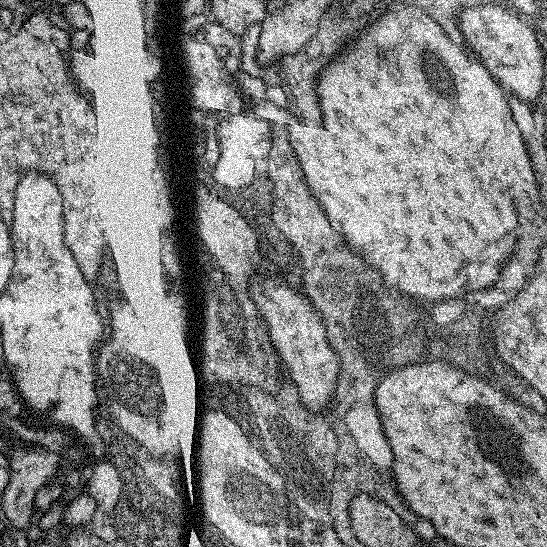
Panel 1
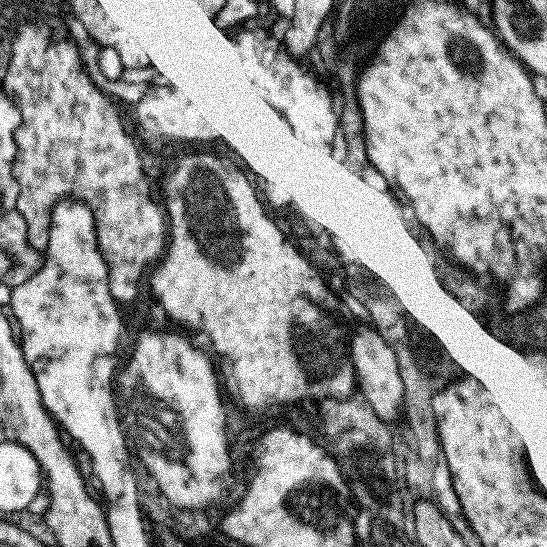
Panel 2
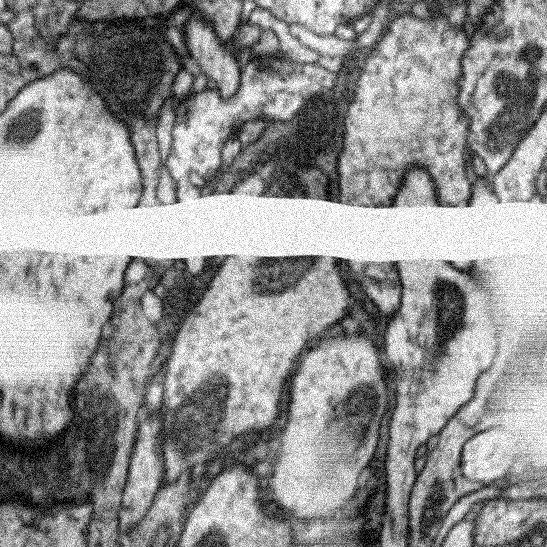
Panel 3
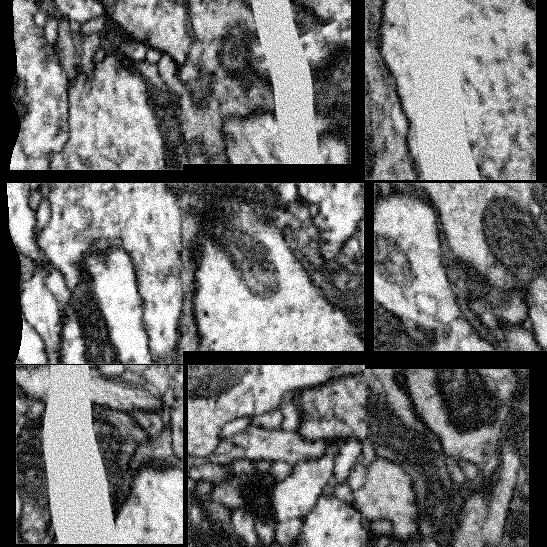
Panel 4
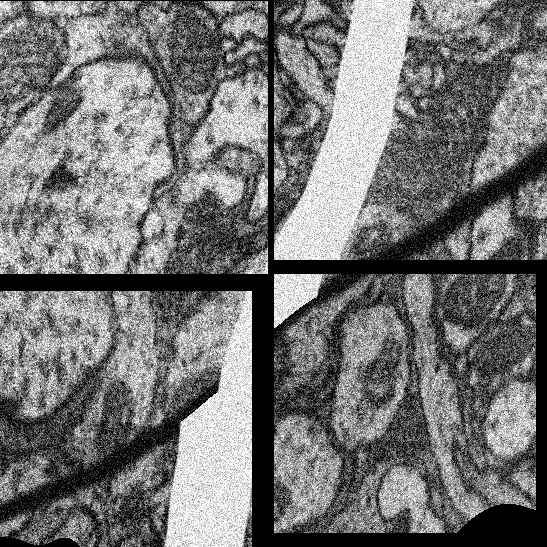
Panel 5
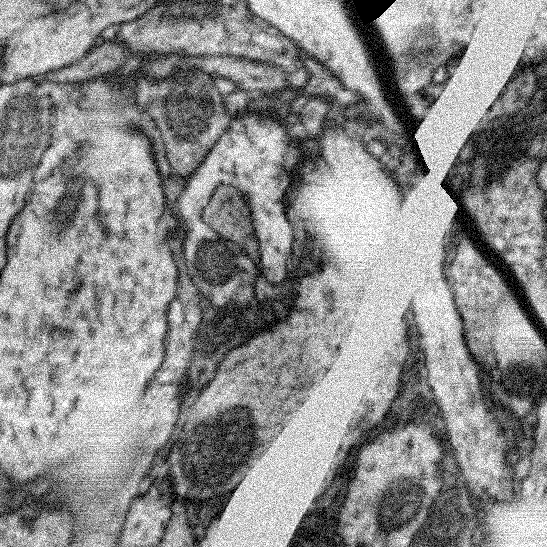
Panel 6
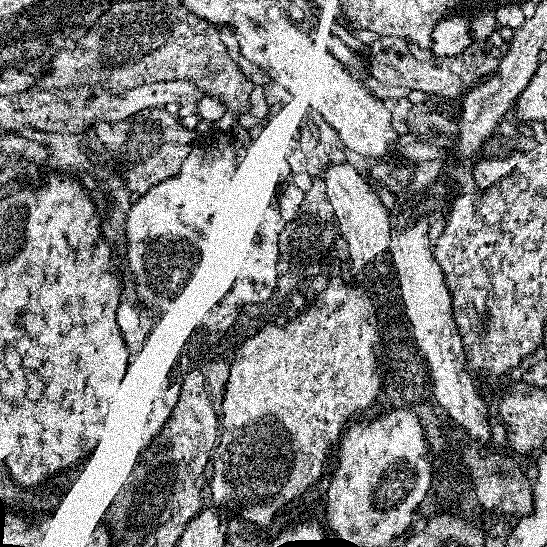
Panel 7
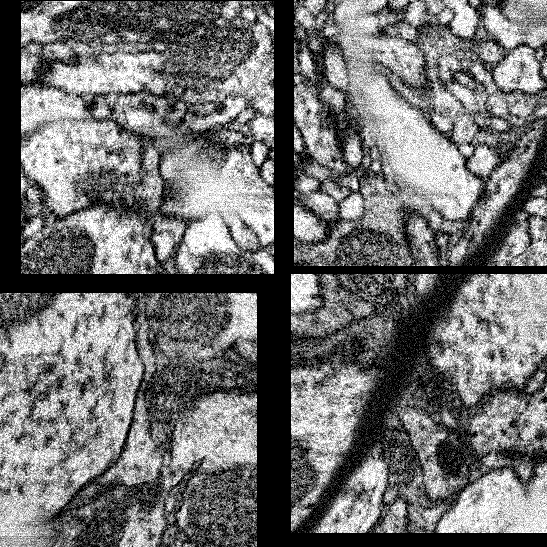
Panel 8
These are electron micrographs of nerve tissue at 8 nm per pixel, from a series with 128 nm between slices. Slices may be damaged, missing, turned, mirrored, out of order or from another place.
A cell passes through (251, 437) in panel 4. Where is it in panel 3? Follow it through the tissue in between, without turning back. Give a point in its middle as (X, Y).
(246, 36)

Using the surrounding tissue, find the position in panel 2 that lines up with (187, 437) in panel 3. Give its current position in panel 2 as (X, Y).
(340, 384)

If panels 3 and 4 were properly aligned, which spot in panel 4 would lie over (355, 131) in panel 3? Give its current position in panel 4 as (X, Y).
(156, 149)

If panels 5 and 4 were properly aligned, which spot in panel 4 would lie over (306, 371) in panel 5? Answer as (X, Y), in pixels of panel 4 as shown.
(483, 275)

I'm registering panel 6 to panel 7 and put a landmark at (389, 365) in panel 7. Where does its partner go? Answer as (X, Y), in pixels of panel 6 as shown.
(397, 398)

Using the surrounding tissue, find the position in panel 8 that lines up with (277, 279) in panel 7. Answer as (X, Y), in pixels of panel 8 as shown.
(328, 291)

